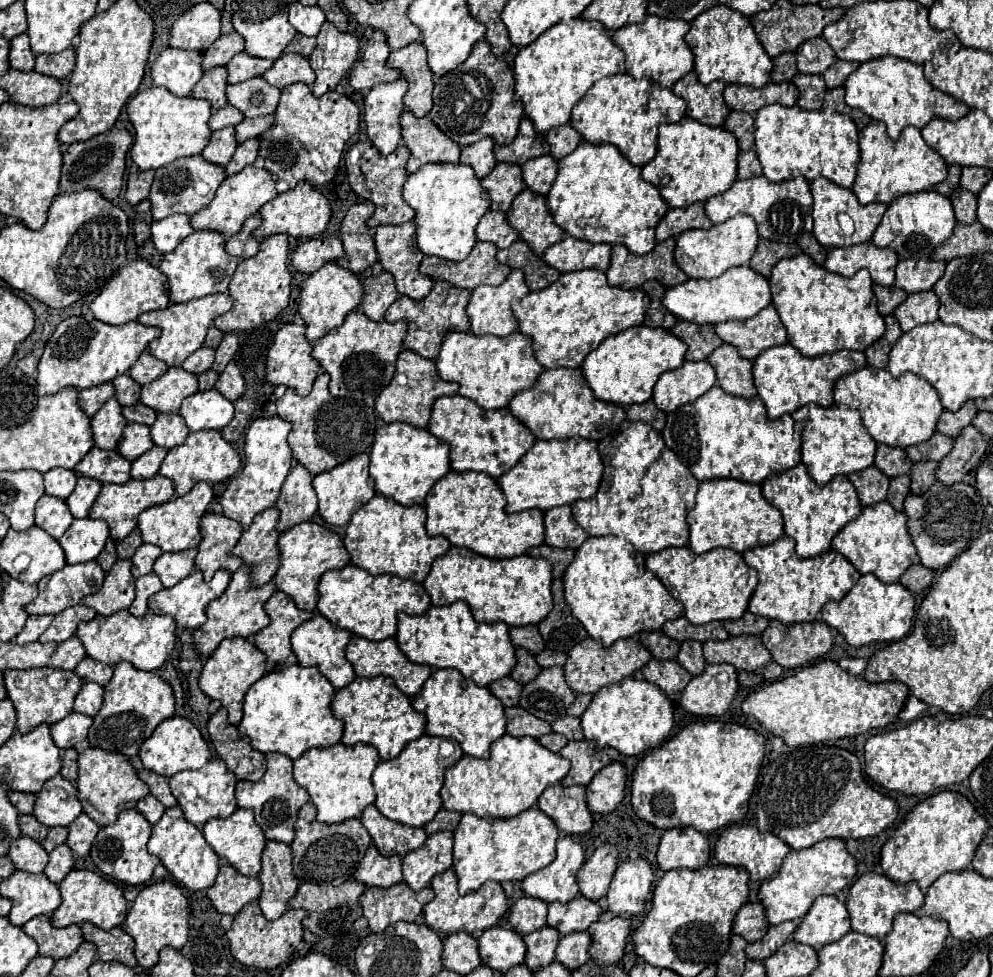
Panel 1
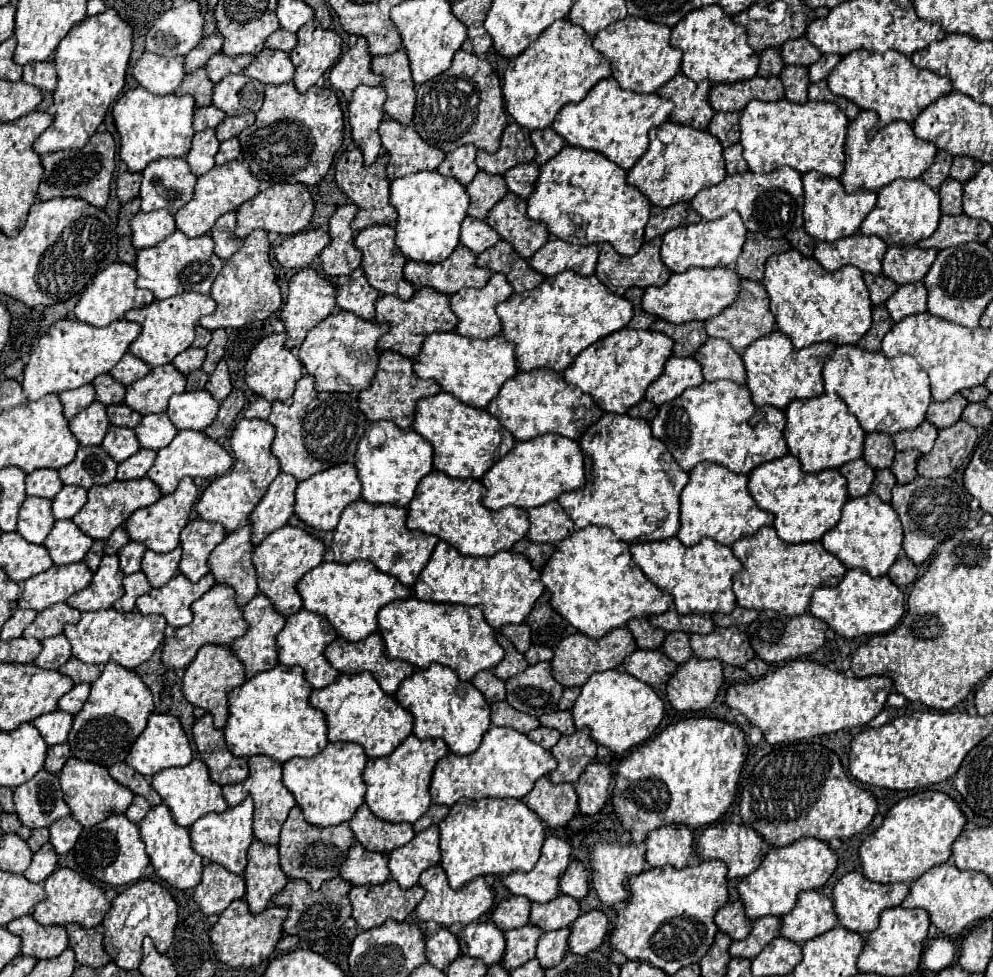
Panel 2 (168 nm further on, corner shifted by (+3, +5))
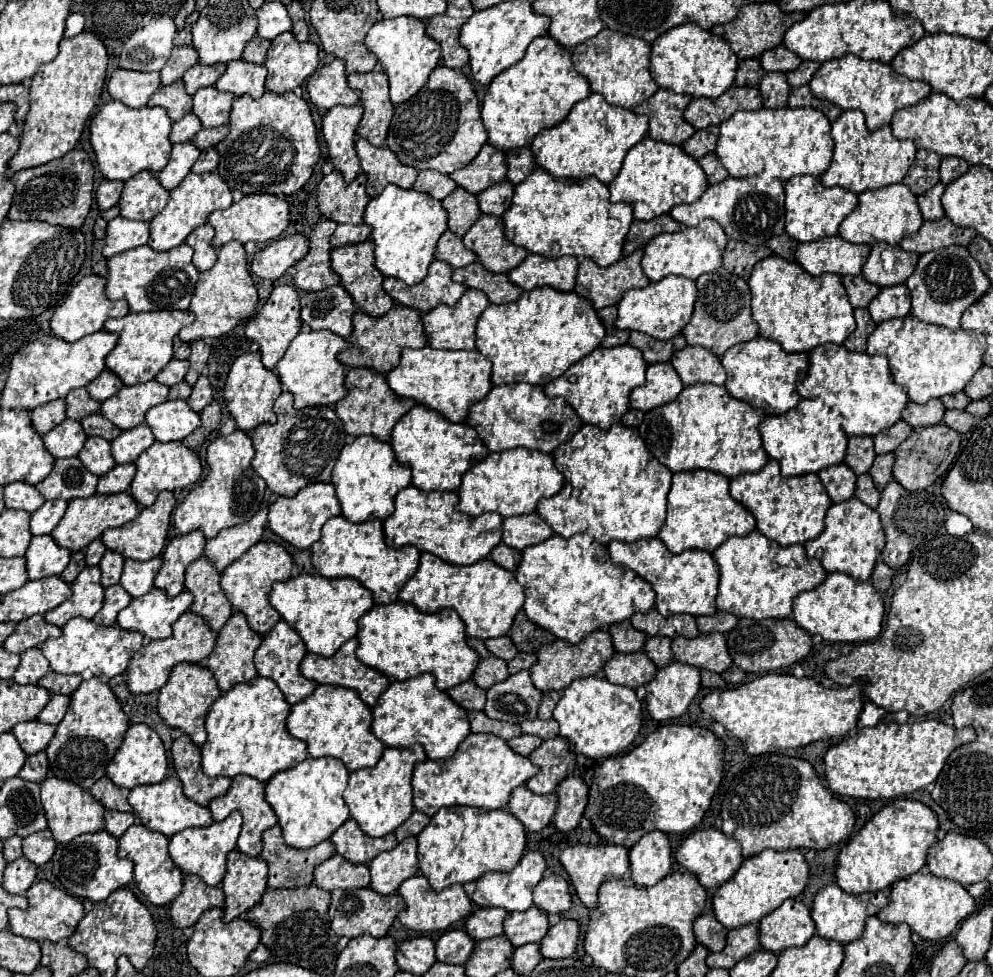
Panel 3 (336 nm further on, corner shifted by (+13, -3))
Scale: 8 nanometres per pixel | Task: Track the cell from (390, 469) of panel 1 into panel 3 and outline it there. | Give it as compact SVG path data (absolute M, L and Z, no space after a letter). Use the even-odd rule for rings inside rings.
M357 436L341 450L331 482L341 502L341 514L347 520L361 522L373 516L385 520L393 514L397 492L411 484L411 468L395 458L389 442L381 442L375 436Z

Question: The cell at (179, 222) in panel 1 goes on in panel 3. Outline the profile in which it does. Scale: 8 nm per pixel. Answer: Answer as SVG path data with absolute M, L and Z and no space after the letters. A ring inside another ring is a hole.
M121 216L113 218L107 224L107 238L105 238L103 254L105 254L105 258L111 258L125 250L143 246L149 242L149 234L151 234L149 222L127 220Z

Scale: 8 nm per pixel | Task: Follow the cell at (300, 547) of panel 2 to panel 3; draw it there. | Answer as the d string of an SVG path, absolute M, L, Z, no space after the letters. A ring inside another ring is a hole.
M257 542L239 560L235 560L231 566L227 566L223 570L221 588L225 590L233 608L237 608L239 612L243 612L247 616L249 626L259 634L267 634L281 620L281 616L277 614L277 610L269 602L271 586L273 586L273 582L289 580L293 576L293 568L295 568L293 556L281 544Z

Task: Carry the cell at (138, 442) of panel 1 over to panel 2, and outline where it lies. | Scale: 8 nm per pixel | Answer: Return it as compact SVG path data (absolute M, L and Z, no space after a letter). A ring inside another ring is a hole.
M111 426L103 438L101 448L115 460L115 462L123 462L129 456L133 456L139 450L135 432L129 428L121 428L121 426Z

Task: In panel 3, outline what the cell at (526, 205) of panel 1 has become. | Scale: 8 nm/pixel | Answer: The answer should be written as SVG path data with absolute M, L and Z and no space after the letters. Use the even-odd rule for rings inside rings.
M481 214L479 220L463 236L463 242L491 272L507 274L513 268L517 268L527 256L525 248L515 246L505 238L503 222L497 216Z

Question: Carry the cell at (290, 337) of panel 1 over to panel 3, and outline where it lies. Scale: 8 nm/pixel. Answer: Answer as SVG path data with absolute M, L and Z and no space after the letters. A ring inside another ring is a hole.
M245 352L231 364L223 398L225 398L229 414L237 422L239 430L247 432L247 430L253 430L255 426L259 426L261 422L277 420L277 416L273 414L273 402L279 398L279 394L281 394L281 380L273 370L269 370L261 364L259 352Z

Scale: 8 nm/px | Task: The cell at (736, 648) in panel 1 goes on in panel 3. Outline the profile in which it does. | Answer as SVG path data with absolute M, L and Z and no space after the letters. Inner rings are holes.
M699 634L697 638L673 638L673 658L681 664L693 664L697 668L705 668L717 674L723 674L731 664L731 656L727 652L727 640L723 634Z

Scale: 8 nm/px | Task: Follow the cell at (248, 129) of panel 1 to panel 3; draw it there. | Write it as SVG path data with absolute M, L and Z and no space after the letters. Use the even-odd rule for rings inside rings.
M225 124L225 126L215 126L215 128L201 128L191 142L193 142L199 150L205 150L205 148L213 148L213 146L219 144L221 140L225 140L227 134L229 134L227 124Z

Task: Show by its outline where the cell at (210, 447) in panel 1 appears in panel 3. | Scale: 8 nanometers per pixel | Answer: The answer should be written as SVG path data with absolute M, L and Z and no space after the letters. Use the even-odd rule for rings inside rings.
M155 442L149 450L145 450L139 460L135 462L137 474L131 482L131 496L141 504L141 506L151 506L157 500L157 494L161 490L177 490L177 488L187 488L203 478L203 466L199 456L183 446L181 442Z

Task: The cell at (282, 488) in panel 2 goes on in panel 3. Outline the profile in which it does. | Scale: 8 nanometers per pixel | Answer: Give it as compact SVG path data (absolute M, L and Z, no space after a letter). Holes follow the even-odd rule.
M263 502L251 520L231 526L217 538L207 540L207 548L203 554L209 556L209 560L213 560L217 568L227 568L231 562L241 558L253 544L257 544L263 538L263 532L269 526L267 514L269 502Z

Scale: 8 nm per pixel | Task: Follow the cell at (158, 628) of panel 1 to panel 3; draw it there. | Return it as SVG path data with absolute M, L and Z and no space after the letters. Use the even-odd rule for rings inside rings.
M73 618L63 626L63 634L59 638L49 638L41 646L45 658L51 664L53 672L59 674L83 674L89 672L93 676L113 678L127 670L133 654L143 646L145 636L141 632L123 630L119 626L99 626L93 620Z

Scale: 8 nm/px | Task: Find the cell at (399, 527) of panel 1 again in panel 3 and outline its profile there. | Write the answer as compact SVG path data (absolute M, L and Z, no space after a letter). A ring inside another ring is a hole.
M337 516L325 524L321 540L317 540L317 544L311 546L313 566L321 576L327 578L349 576L359 580L365 588L373 592L375 604L393 604L397 600L399 590L417 572L419 556L421 552L415 546L403 546L403 548L387 546L383 534L383 522L379 518L355 524L349 522L345 516Z

